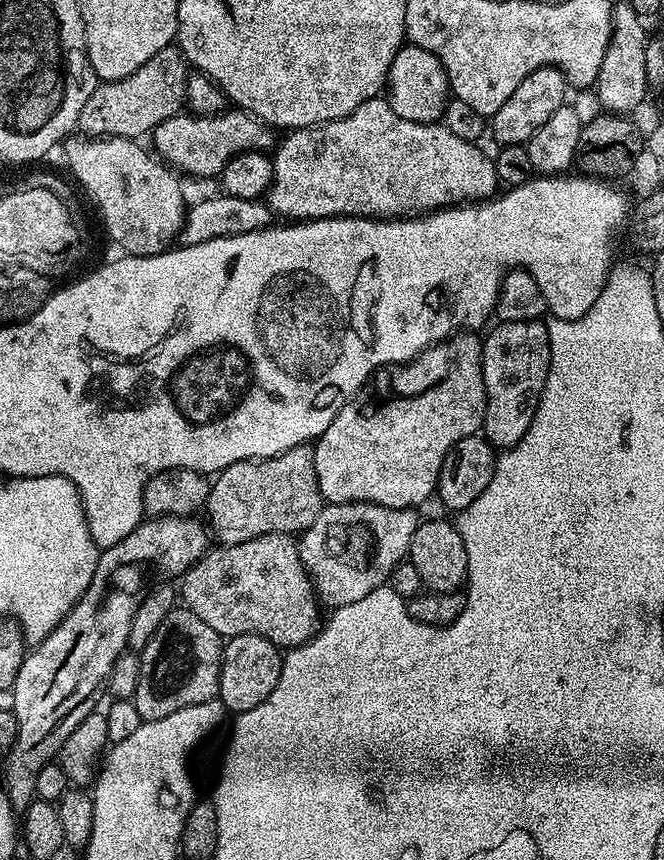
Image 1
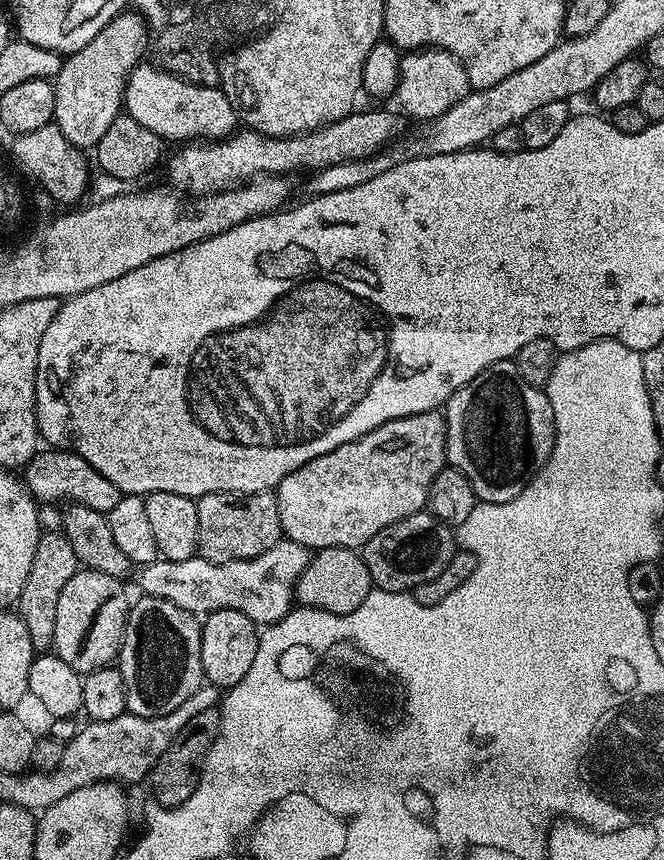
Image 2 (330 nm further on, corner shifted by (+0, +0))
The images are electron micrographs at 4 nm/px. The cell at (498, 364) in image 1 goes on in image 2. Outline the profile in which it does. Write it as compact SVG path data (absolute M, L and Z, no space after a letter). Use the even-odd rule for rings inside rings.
M500 360L482 374L475 376L465 388L459 388L446 405L448 422L447 463L457 468L472 483L477 501L485 504L510 502L538 474L540 467L550 458L556 441L556 419L550 398L543 387L531 384L517 372L512 360Z

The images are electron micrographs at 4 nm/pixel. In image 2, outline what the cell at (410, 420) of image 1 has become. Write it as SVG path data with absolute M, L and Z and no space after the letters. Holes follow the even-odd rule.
M433 410L422 414L414 414L413 416L403 416L397 420L386 422L382 426L370 430L364 436L360 436L354 442L346 442L342 446L338 446L334 450L306 462L301 468L286 474L286 478L282 478L282 482L277 484L274 489L274 495L278 502L278 514L280 515L280 531L287 539L298 542L310 550L319 550L321 548L363 549L364 543L370 538L374 538L374 534L378 534L378 530L382 530L402 518L412 516L415 512L425 511L428 495L430 494L430 485L434 482L434 478L438 478L440 471L445 468L447 458L448 422L443 411Z

